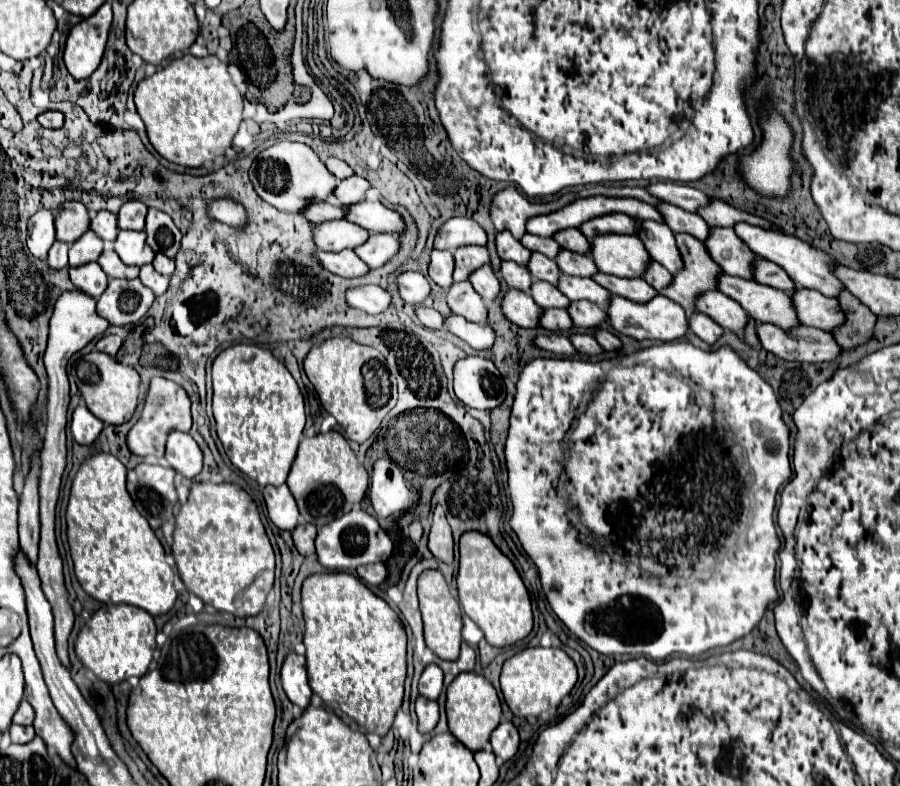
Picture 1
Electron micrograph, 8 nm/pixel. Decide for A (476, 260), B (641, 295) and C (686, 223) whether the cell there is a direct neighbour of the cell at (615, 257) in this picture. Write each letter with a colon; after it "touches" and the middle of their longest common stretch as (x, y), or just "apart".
A: apart
B: touches (618, 275)
C: apart

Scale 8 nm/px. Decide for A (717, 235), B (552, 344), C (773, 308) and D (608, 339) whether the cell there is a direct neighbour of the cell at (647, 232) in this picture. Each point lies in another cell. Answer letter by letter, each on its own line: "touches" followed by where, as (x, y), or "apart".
A: apart
B: apart
C: apart
D: apart

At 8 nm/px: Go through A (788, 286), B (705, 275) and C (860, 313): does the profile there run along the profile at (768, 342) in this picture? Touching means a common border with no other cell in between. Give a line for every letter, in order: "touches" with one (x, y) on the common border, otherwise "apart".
A: apart
B: apart
C: touches (837, 342)

